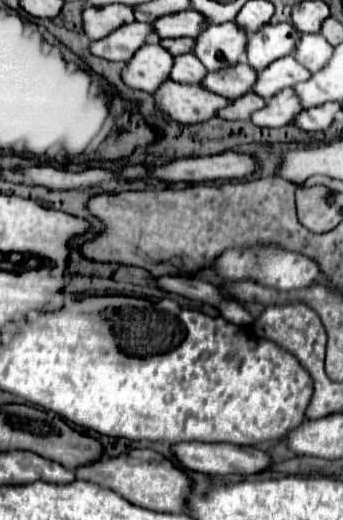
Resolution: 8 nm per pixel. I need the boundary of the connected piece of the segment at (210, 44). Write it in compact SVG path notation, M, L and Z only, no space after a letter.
M235 22L213 24L197 38L193 54L203 62L209 72L229 68L245 60L247 36Z

